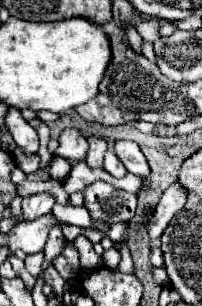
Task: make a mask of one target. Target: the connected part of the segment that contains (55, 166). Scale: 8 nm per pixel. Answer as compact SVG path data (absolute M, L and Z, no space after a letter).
M52 159L50 163L50 179L66 179L70 173L70 163L66 159Z

